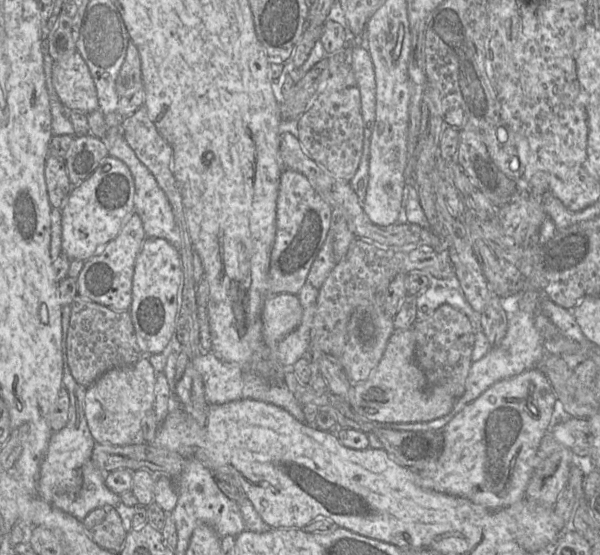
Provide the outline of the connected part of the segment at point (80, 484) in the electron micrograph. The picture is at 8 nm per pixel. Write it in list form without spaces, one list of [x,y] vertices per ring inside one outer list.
[[[71,304],[62,307],[62,358],[63,377],[62,387],[69,393],[70,406],[68,421],[65,427],[53,432],[50,437],[46,454],[41,462],[37,486],[37,496],[52,506],[71,514],[80,521],[95,508],[106,505],[112,506],[120,515],[124,529],[128,532],[132,527],[132,518],[137,506],[125,505],[120,496],[112,492],[105,484],[105,473],[94,466],[91,461],[95,440],[89,430],[84,402],[87,387],[79,384],[73,377],[67,357],[67,334],[71,319]]]

